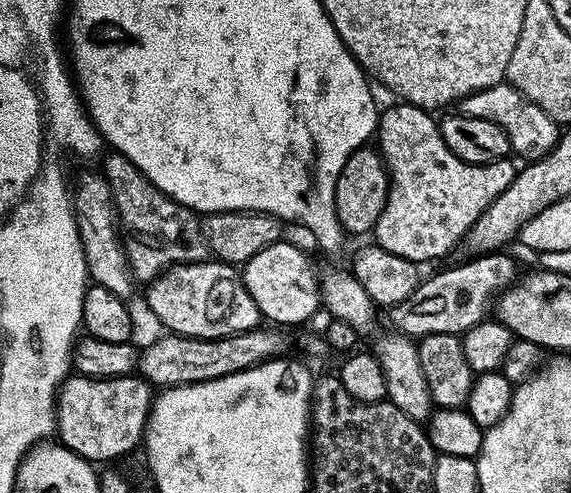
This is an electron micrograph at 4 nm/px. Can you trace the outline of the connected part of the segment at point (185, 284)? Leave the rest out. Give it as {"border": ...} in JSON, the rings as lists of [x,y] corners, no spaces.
{"border":[[[220,260],[188,262],[170,266],[158,278],[148,283],[145,298],[149,301],[149,310],[166,326],[165,330],[189,338],[229,338],[233,334],[245,334],[262,325],[263,319],[251,292],[247,292],[245,282],[236,265]]]}

